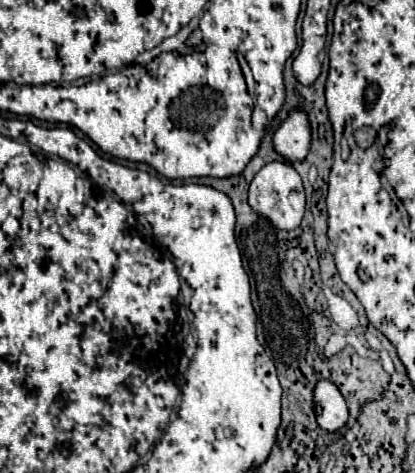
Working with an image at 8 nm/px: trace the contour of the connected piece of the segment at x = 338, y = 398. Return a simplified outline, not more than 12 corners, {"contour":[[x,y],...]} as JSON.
{"contour":[[331,380],[315,386],[315,416],[323,430],[339,430],[349,416]]}

